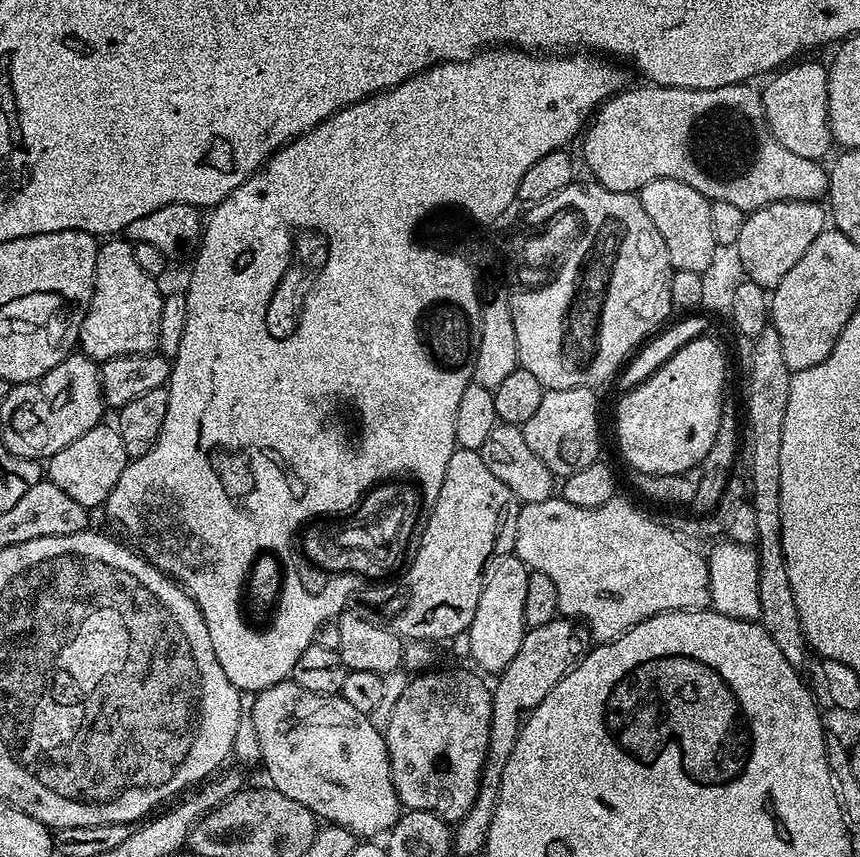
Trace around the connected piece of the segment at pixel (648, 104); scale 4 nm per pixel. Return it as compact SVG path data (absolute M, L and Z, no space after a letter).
M748 82L742 84L727 84L721 88L711 88L710 90L662 88L659 86L644 87L648 88L632 88L629 92L620 90L609 96L608 99L596 109L594 115L591 117L590 123L585 127L582 133L584 145L581 146L580 152L584 155L584 164L592 171L591 179L595 181L595 183L601 184L606 190L635 193L643 184L650 182L654 178L674 178L678 182L686 182L690 186L694 186L694 190L698 190L707 200L730 202L732 205L741 208L745 214L757 212L760 208L765 208L767 204L782 202L783 200L819 201L821 197L827 193L829 169L825 167L821 161L802 158L802 154L794 154L790 150L786 150L786 146L782 146L773 138L772 129L769 121L766 119L766 113L764 111L764 97L759 87L752 88L756 86Z

